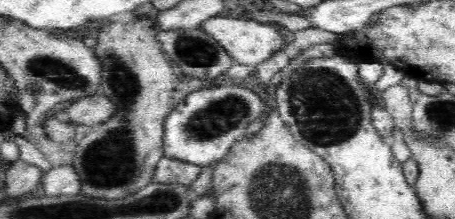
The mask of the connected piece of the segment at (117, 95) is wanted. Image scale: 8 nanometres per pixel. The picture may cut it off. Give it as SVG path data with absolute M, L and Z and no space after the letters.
M149 18L131 24L107 24L99 34L94 55L101 66L101 94L115 105L116 113L85 135L71 165L80 176L83 196L121 199L152 183L157 162L163 158L160 146L166 114L190 92L213 84L184 73L181 78L175 76L160 42L153 38Z

